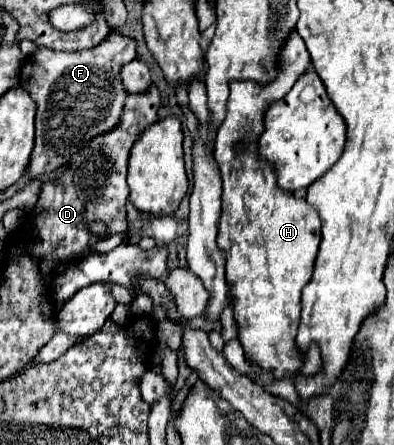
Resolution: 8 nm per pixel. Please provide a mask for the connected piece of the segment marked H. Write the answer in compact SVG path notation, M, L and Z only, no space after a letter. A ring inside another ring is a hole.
M293 32L281 50L281 74L275 82L267 86L249 80L231 82L227 118L219 126L215 138L215 158L223 180L223 212L217 244L225 250L227 258L227 282L235 304L239 342L247 358L261 368L271 368L279 380L285 372L291 376L297 370L301 374L313 374L321 368L317 350L309 350L301 356L295 346L301 290L313 274L313 262L321 240L321 220L303 198L277 186L273 168L257 158L257 138L263 132L263 114L267 106L283 98L309 64L311 56L305 42ZM237 142L241 142L245 150L241 148L241 152L235 152L233 144Z

